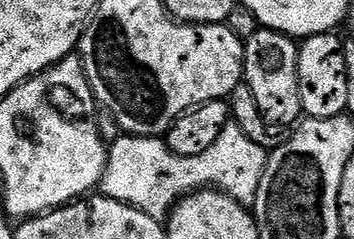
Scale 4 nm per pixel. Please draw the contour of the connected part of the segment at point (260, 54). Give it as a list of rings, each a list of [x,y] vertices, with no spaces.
[[[258,27],[250,40],[244,41],[245,71],[243,83],[251,90],[261,119],[274,126],[293,126],[302,119],[299,80],[297,78],[298,41],[270,28]]]

